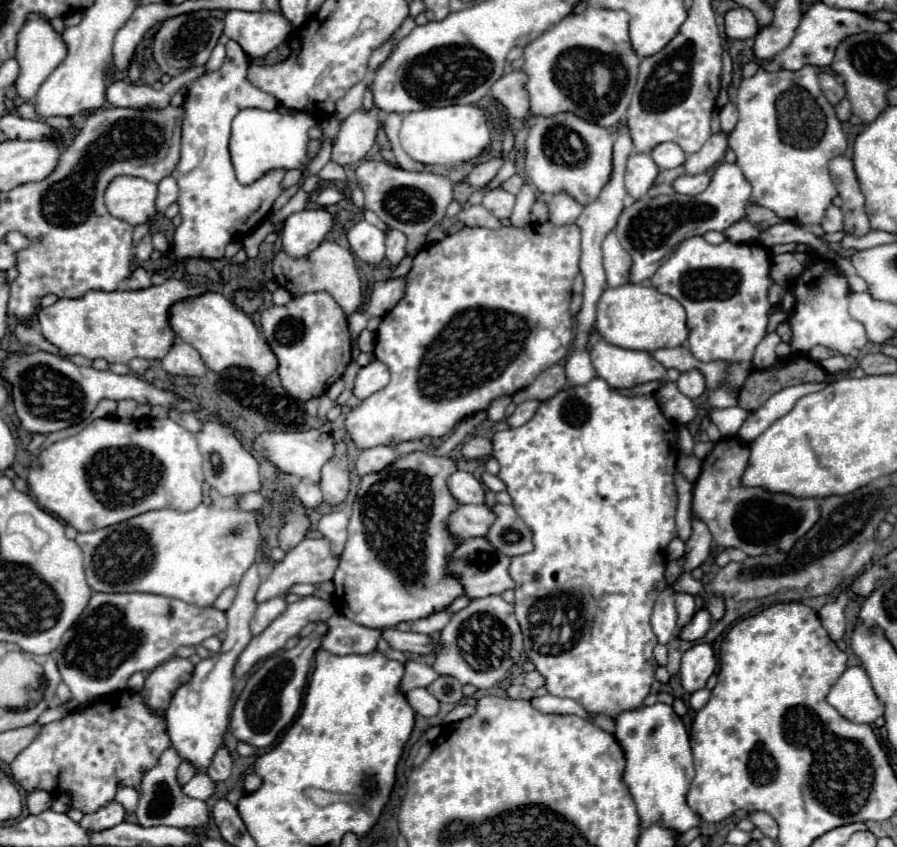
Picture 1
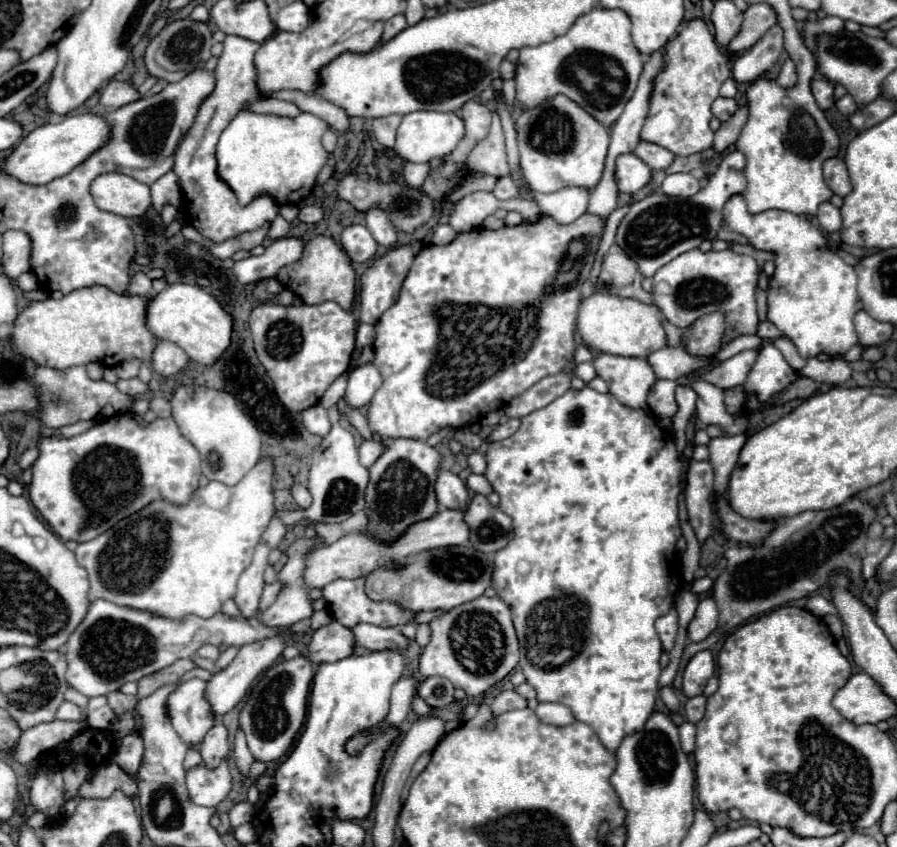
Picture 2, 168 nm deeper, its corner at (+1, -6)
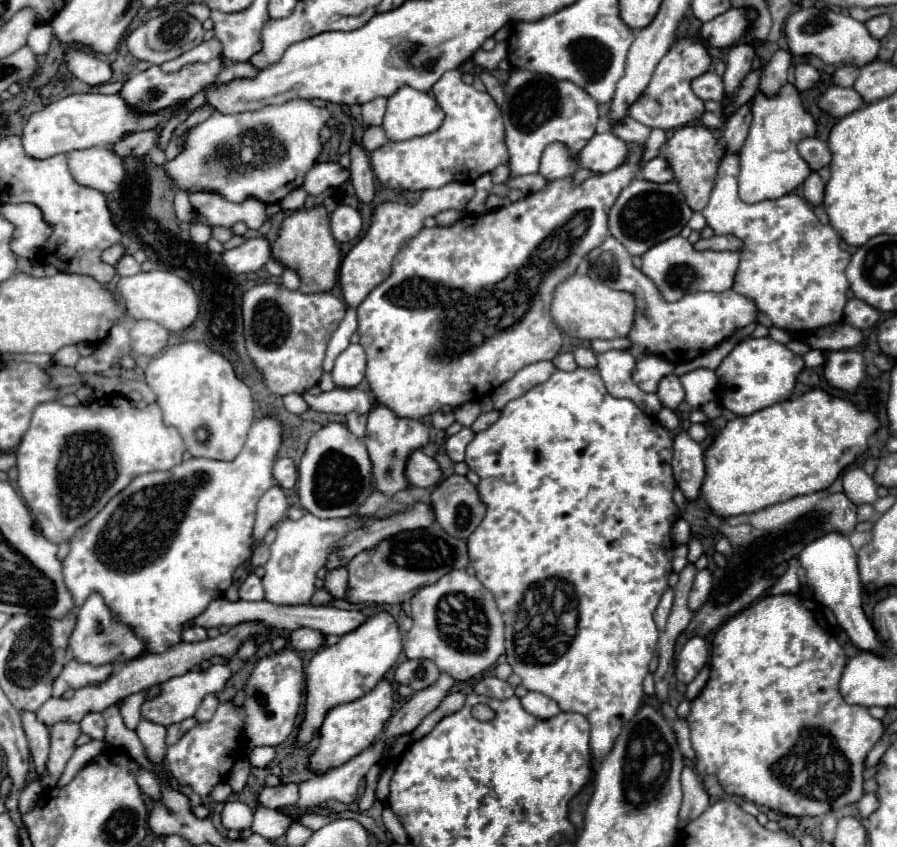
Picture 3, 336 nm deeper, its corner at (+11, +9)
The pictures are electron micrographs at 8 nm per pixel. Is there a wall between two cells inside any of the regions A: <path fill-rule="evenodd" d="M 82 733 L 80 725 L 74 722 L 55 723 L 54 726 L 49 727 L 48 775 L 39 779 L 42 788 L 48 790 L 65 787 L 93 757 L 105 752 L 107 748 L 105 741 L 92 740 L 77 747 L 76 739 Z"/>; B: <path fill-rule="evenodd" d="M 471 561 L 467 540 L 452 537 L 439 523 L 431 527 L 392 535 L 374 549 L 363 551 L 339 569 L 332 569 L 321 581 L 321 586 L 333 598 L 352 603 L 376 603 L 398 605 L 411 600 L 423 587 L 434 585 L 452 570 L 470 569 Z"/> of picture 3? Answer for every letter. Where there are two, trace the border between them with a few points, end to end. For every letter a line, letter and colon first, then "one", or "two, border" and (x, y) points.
A: two, border (77, 747), (57, 778), (55, 787)
B: two, border (346, 566), (348, 573), (347, 599)

